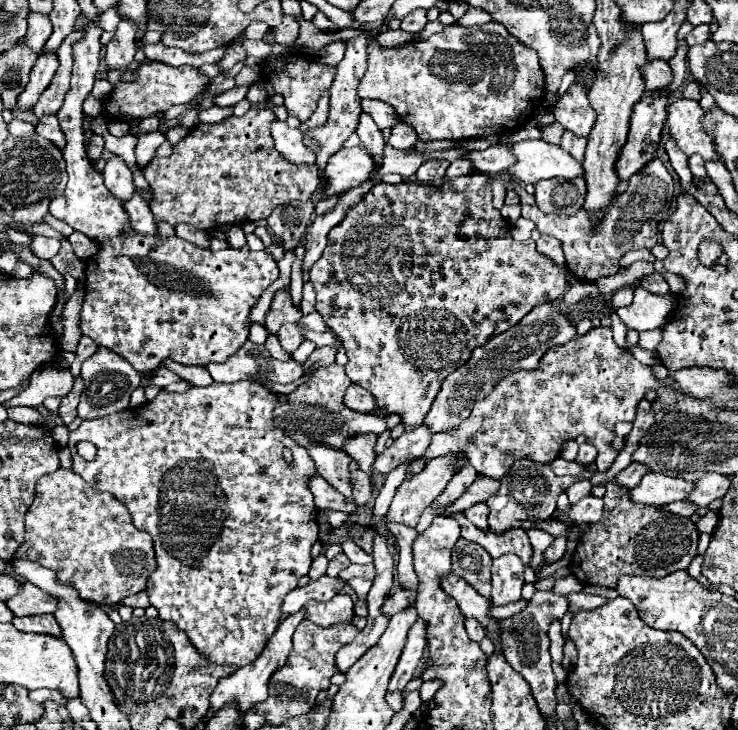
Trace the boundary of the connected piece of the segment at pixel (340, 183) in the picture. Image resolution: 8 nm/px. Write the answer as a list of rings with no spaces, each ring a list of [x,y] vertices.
[[[362,145],[350,149],[342,147],[328,159],[326,165],[326,173],[324,173],[328,181],[326,197],[362,185],[374,169],[376,169],[374,157]]]

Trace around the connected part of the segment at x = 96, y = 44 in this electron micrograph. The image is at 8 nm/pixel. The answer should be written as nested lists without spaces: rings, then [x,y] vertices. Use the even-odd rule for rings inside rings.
[[[86,21],[80,31],[82,39],[72,45],[72,87],[66,93],[64,105],[56,115],[68,141],[64,149],[64,161],[70,179],[66,191],[58,199],[50,201],[50,215],[62,219],[72,229],[100,241],[102,245],[100,255],[94,257],[96,265],[86,265],[86,295],[80,311],[80,329],[100,347],[108,347],[110,351],[122,355],[140,373],[156,369],[162,359],[174,359],[184,365],[224,363],[246,343],[250,311],[258,303],[260,295],[278,279],[278,265],[274,257],[266,251],[252,251],[248,247],[210,251],[200,249],[178,237],[158,237],[156,241],[152,241],[150,237],[136,237],[136,233],[128,233],[128,213],[124,213],[120,201],[116,201],[116,197],[112,197],[112,193],[106,189],[102,175],[94,169],[88,169],[84,135],[80,129],[80,113],[82,101],[92,91],[92,83],[98,71],[102,29],[94,21]]]

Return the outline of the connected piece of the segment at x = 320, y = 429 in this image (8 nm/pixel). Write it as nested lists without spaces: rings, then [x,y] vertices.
[[[332,363],[322,369],[316,369],[308,377],[308,381],[296,387],[294,393],[286,395],[286,401],[276,401],[274,421],[288,437],[292,437],[298,445],[304,445],[304,447],[314,443],[324,443],[324,445],[332,445],[334,449],[342,449],[342,445],[356,435],[362,435],[362,433],[380,435],[386,429],[386,417],[348,409],[344,405],[344,393],[348,387],[350,387],[350,377],[344,373],[342,365]]]

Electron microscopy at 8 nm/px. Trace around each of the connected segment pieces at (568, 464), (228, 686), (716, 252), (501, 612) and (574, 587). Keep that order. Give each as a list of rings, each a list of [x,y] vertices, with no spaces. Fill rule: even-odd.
[[[562,457],[554,459],[550,465],[552,465],[552,471],[554,471],[556,475],[582,475],[582,473],[588,469],[586,465],[582,465],[582,463],[578,463],[578,461],[566,461],[566,459],[562,459]]]
[[[300,609],[298,613],[292,613],[292,615],[288,615],[280,625],[278,625],[278,629],[276,629],[276,633],[266,641],[266,647],[262,649],[262,653],[250,663],[250,665],[246,665],[246,667],[240,667],[240,669],[236,669],[232,675],[228,675],[228,677],[222,677],[220,681],[218,681],[218,685],[216,685],[216,689],[214,689],[214,693],[212,693],[212,697],[210,697],[210,705],[218,711],[222,705],[226,705],[228,701],[236,701],[238,703],[238,707],[240,707],[240,711],[248,711],[248,709],[252,709],[256,703],[260,703],[260,701],[264,701],[266,697],[268,697],[268,679],[270,679],[270,675],[280,667],[280,665],[284,665],[286,663],[286,659],[288,659],[288,655],[290,655],[290,651],[292,651],[292,635],[294,635],[294,629],[298,627],[298,623],[304,619],[304,609]]]
[[[704,243],[704,245],[700,245],[700,253],[698,253],[700,263],[712,265],[720,255],[722,255],[722,247],[720,245],[716,245],[716,243]]]
[[[520,601],[520,605],[504,605],[504,607],[492,607],[492,613],[496,613],[496,617],[500,619],[506,619],[506,617],[512,617],[514,613],[518,613],[520,609],[524,609],[526,603]]]
[[[568,575],[566,579],[556,581],[556,587],[554,587],[554,591],[560,593],[560,595],[568,595],[568,593],[574,593],[574,591],[580,591],[580,589],[582,589],[582,583],[574,575]]]

